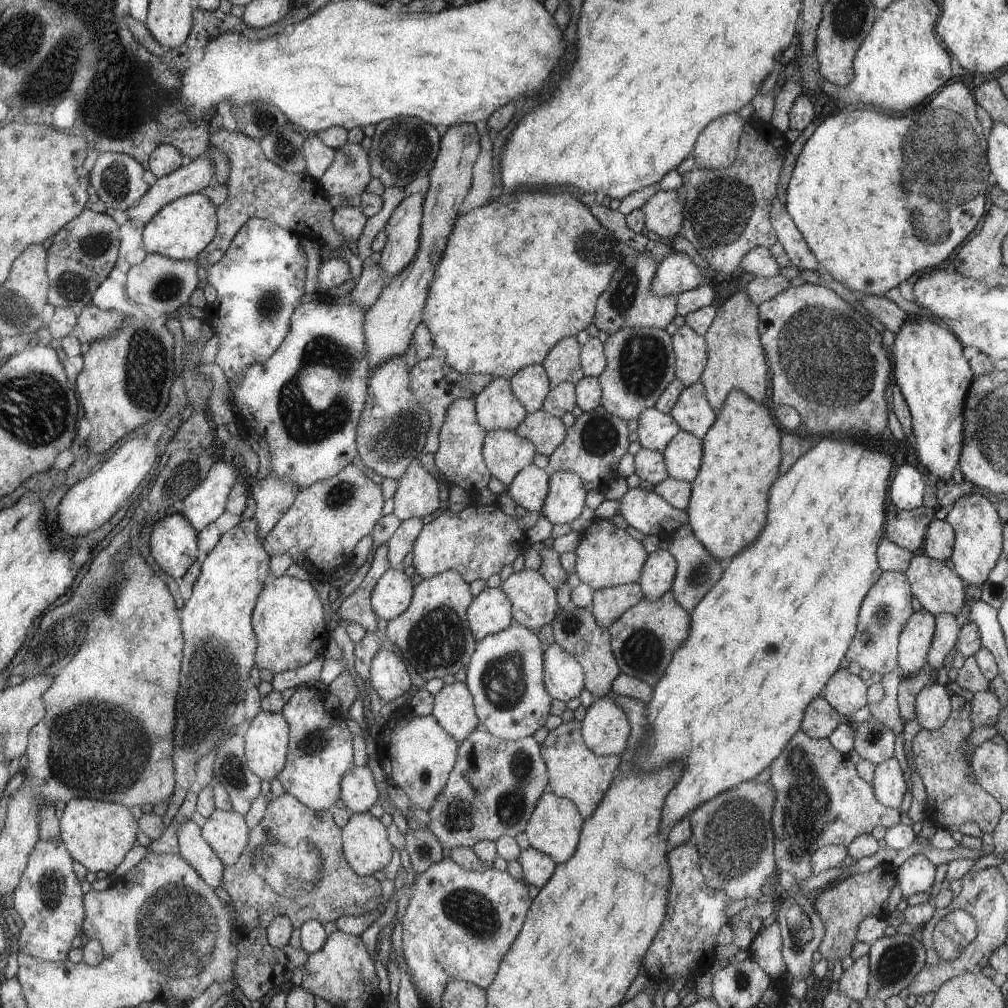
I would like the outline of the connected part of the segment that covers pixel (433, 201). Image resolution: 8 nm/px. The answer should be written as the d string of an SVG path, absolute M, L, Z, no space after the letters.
M456 124L439 137L438 154L429 172L430 186L423 202L422 237L420 248L411 264L384 287L380 298L368 309L364 318L364 338L367 339L368 362L373 372L390 358L403 356L412 343L418 324L424 322L422 312L427 308L428 289L435 280L436 266L447 249L448 237L455 228L460 206L464 204L471 185L472 167L480 154L480 136L475 124Z

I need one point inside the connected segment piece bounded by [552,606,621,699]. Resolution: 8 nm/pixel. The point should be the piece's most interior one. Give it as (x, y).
(576, 630)

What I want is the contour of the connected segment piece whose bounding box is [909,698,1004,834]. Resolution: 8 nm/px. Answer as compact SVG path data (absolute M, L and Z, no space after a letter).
M954 698L954 704L952 718L948 717L942 728L931 731L920 729L910 742L909 754L916 760L916 768L923 780L929 803L938 808L938 812L942 810L946 814L946 829L954 824L962 826L973 822L978 824L983 834L992 834L1004 810L993 796L978 785L971 766L962 756L962 744L972 732L970 701Z

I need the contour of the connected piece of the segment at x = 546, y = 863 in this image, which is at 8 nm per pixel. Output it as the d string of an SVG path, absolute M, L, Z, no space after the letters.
M532 847L522 849L517 861L522 867L524 878L538 888L546 886L554 876L555 869L558 868L558 864L550 855Z

